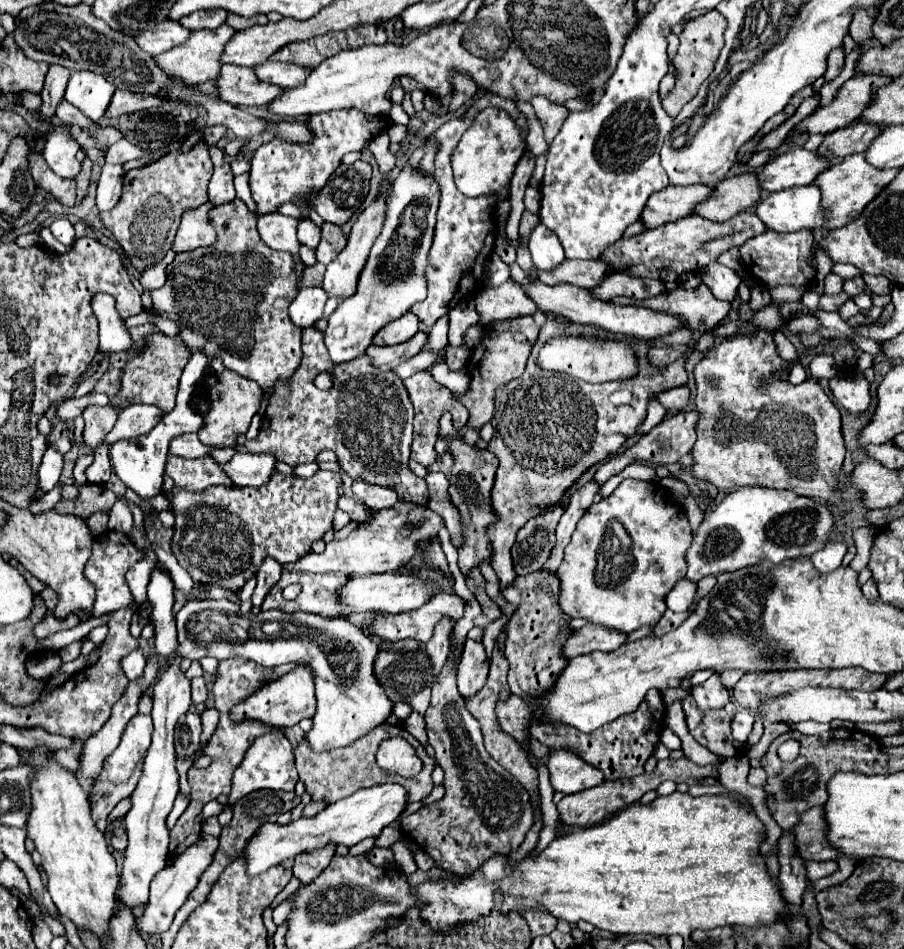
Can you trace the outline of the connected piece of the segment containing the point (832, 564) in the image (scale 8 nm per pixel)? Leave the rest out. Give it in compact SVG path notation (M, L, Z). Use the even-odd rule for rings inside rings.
M830 542L828 548L824 548L824 550L820 550L812 556L812 562L814 562L818 572L826 574L826 572L836 570L842 564L844 554L846 554L846 544L844 542Z

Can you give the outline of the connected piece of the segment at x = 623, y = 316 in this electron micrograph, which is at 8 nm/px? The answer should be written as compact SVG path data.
M534 282L532 288L526 288L526 294L538 304L542 312L552 312L552 314L564 314L576 324L592 324L602 330L608 330L612 334L624 334L632 338L658 338L662 334L670 334L678 328L684 328L684 320L680 316L668 314L668 312L652 312L650 308L644 306L620 306L608 300L600 300L592 296L590 290L576 288L572 284L556 284L556 286L546 286L542 282Z

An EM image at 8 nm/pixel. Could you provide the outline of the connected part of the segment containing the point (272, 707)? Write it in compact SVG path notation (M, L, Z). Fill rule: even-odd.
M298 666L292 672L284 674L282 678L264 684L256 694L246 698L242 704L232 708L232 720L260 720L270 726L286 728L294 726L304 718L312 718L316 712L316 698L314 698L314 680L312 668Z

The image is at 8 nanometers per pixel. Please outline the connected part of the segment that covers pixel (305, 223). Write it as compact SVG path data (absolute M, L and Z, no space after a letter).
M304 218L298 224L298 238L308 248L316 248L320 244L320 232L322 232L320 226L316 226L310 218Z

